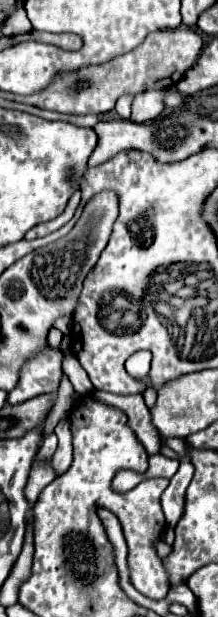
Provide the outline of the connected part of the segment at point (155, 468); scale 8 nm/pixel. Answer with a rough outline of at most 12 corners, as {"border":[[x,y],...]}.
{"border":[[149,456],[145,478],[171,478],[179,460]]}

